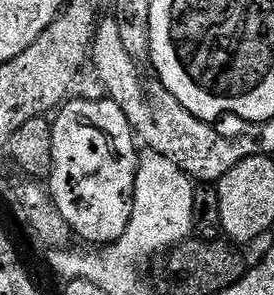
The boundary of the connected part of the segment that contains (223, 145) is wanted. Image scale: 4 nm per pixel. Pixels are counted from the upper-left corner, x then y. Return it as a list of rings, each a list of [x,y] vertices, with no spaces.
[[[103,18],[98,24],[98,32],[94,35],[94,46],[92,48],[92,67],[98,70],[98,79],[106,86],[105,94],[112,100],[116,101],[116,105],[120,105],[120,109],[124,109],[124,117],[128,117],[130,128],[134,130],[135,136],[139,140],[146,142],[145,146],[151,151],[160,153],[164,157],[168,157],[168,161],[172,161],[178,168],[182,170],[191,180],[201,181],[203,183],[217,184],[219,179],[224,177],[224,173],[228,173],[232,156],[230,156],[230,143],[217,131],[213,122],[205,119],[197,119],[192,113],[188,113],[188,109],[184,109],[184,105],[180,105],[180,101],[176,101],[176,97],[172,97],[172,93],[168,93],[165,87],[154,85],[149,91],[146,83],[142,80],[142,71],[139,64],[132,57],[132,53],[128,53],[128,49],[124,49],[124,40],[120,37],[120,25],[117,18]]]

